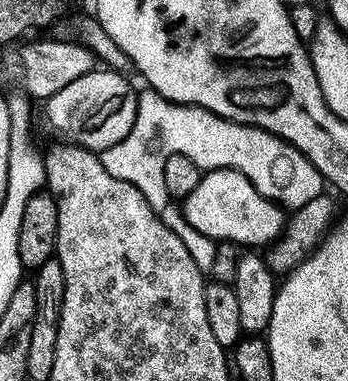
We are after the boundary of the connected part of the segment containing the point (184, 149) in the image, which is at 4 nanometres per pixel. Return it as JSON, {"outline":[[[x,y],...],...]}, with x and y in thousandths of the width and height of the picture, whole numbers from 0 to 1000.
{"outline":[[[417,234],[417,241],[408,236],[394,252],[394,294],[376,328],[376,349],[365,349],[365,360],[353,360],[353,370],[342,370],[330,383],[287,399],[290,428],[307,444],[307,454],[399,496],[422,538],[434,538],[434,549],[454,559],[471,556],[471,543],[491,533],[480,486],[468,486],[463,438],[474,430],[474,417],[494,407],[523,407],[560,423],[560,433],[575,438],[580,451],[664,444],[698,454],[698,465],[710,465],[716,480],[733,486],[741,507],[819,549],[859,546],[928,501],[922,457],[899,441],[894,423],[859,407],[848,388],[810,370],[799,354],[782,354],[773,344],[741,333],[713,333],[707,323],[667,323],[580,281],[543,281],[532,270],[483,270],[466,249],[437,234]]]}

